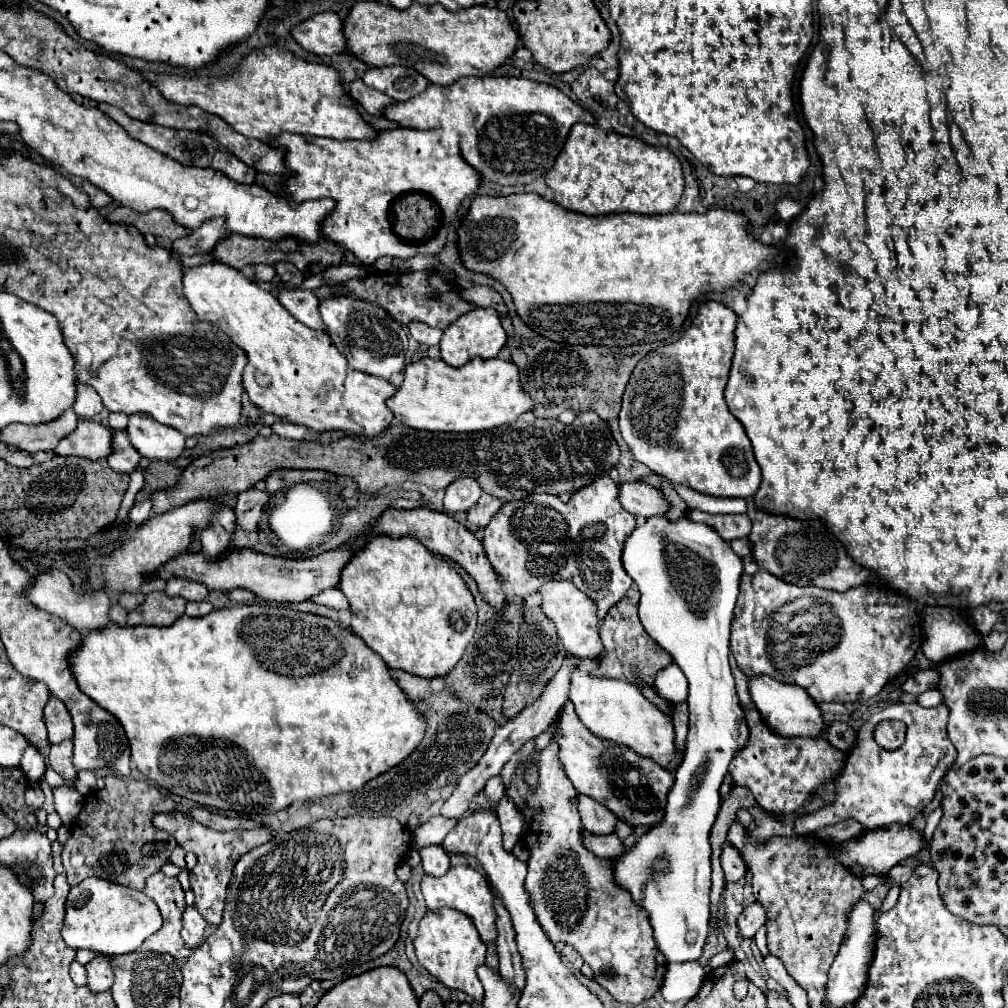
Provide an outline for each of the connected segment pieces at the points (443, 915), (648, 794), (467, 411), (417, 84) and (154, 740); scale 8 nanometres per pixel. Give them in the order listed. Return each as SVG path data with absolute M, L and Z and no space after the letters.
M446 907L438 911L428 911L420 921L414 949L420 965L428 969L440 983L452 989L460 989L476 1001L484 999L484 987L476 977L476 967L482 965L486 959L486 945L480 941L480 935L470 917Z
M568 701L556 725L554 739L560 745L560 759L566 775L578 793L588 795L608 807L620 821L628 825L652 827L666 815L668 791L674 785L674 775L658 767L652 759L638 759L634 751L626 751L616 743L606 743L594 737L578 719L574 705Z
M426 357L406 365L404 373L406 377L400 389L386 403L400 423L414 429L436 433L478 433L510 425L534 407L534 399L522 389L518 367L500 357L478 357L460 369L446 365L442 359L434 361Z
M400 65L370 67L362 77L362 81L368 87L374 87L398 101L410 101L428 87L426 77L416 73L414 69L406 69Z
M232 605L226 609L216 609L204 617L182 615L170 627L120 627L116 623L110 623L106 629L90 631L82 639L82 647L72 655L70 667L78 681L78 687L100 707L120 719L130 741L132 761L146 779L198 805L230 809L240 815L278 813L298 801L318 801L330 795L358 791L368 781L400 765L418 747L426 733L426 717L422 717L422 711L416 707L416 703L408 699L398 681L390 675L384 659L372 651L362 637L332 619L300 613L290 607Z

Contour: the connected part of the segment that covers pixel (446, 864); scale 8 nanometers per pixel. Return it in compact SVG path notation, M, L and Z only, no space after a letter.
M440 845L422 847L422 849L418 849L418 853L422 857L422 867L424 867L426 875L442 877L450 869L450 857L446 855L446 851L442 851Z

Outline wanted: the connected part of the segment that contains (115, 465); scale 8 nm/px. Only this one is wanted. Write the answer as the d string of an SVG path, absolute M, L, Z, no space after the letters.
M112 431L112 453L108 457L108 465L118 473L132 473L138 467L138 451L134 451L128 431Z

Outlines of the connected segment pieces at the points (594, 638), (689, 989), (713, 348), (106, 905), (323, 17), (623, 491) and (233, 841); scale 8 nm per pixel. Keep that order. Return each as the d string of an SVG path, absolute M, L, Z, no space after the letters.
M552 579L540 587L542 595L542 611L544 615L556 625L558 637L568 653L578 655L582 659L596 659L602 653L602 643L598 637L598 621L596 621L596 607L574 587L574 583L564 579Z
M698 961L692 963L672 963L664 975L662 983L662 997L666 1001L688 1001L698 991L706 977L704 967Z
M708 301L700 305L698 315L682 337L662 349L650 351L634 369L620 411L620 431L636 461L644 463L656 475L690 487L712 497L754 497L760 487L760 467L742 423L730 413L724 401L724 387L734 359L734 331L738 317L726 305Z
M90 877L70 889L62 937L74 949L92 949L106 955L124 955L140 949L140 945L160 927L160 909L142 891Z
M318 13L292 29L294 39L316 55L336 55L348 49L342 19L336 13Z
M644 481L636 483L622 483L620 485L620 503L634 515L642 517L654 517L654 515L666 515L670 509L668 499L664 493Z
M172 811L172 813L158 813L152 819L154 827L174 835L176 843L184 849L184 851L192 851L198 857L198 865L190 871L190 887L194 891L196 897L196 909L202 913L202 917L212 923L212 925L220 925L222 921L222 909L224 909L224 899L226 899L226 889L232 877L232 869L238 863L238 859L258 847L270 841L270 829L266 827L258 827L258 829L250 829L250 831L212 831L208 827L202 827L198 823L194 823L192 819L188 819L182 811Z

